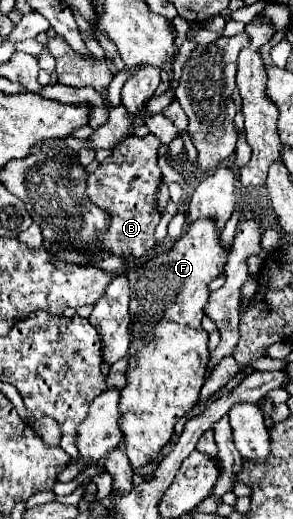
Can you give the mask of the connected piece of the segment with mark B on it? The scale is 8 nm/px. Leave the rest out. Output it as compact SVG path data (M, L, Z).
M147 135L145 139L127 137L111 155L99 165L95 173L89 175L87 197L103 211L109 213L111 225L99 235L99 241L105 251L121 257L143 257L153 255L155 227L161 219L157 207L157 189L161 185L161 169L157 165L159 139Z

